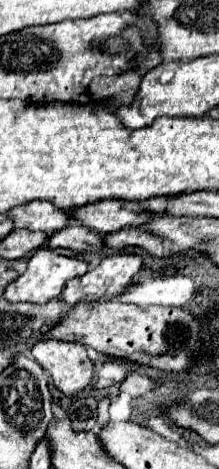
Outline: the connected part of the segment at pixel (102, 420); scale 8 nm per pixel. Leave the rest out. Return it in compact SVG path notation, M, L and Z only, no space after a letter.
M103 398L98 401L98 404L97 404L97 428L99 428L99 429L108 425L108 423L110 422L109 406L110 406L110 399L108 399L108 398Z

